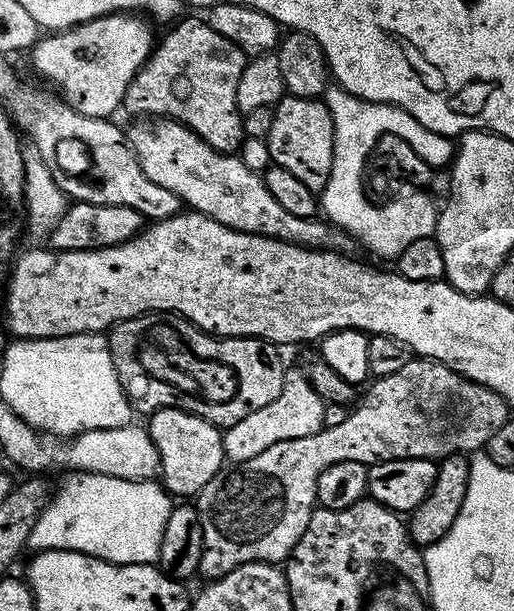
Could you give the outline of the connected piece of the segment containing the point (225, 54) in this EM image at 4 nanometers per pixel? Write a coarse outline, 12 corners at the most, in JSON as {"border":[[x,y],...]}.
{"border":[[204,18],[174,22],[127,85],[133,117],[216,151],[246,139],[247,56]]}

